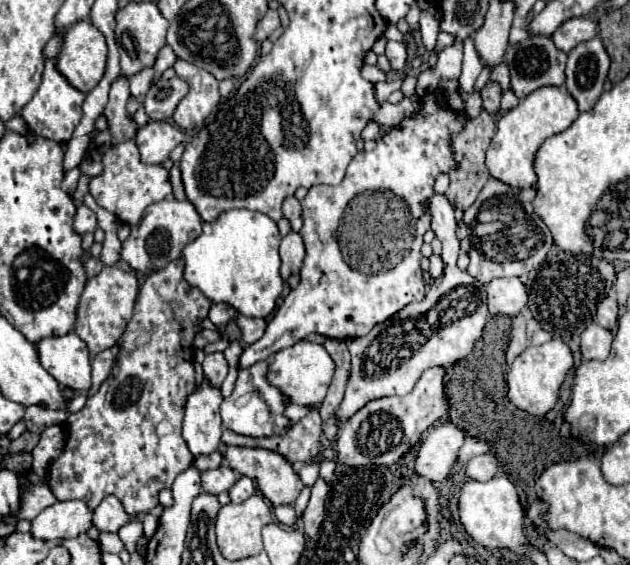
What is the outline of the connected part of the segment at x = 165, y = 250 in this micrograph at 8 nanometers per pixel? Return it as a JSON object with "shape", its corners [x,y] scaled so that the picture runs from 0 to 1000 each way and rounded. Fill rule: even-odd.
{"shape":[[[257,354],[238,361],[232,368],[225,393],[210,404],[200,428],[194,428],[194,460],[200,460],[213,478],[235,481],[235,478],[254,478],[267,464],[283,460],[289,453],[289,439],[302,432],[302,425],[311,425],[321,414],[321,386],[311,375],[308,361],[298,354]]]}

